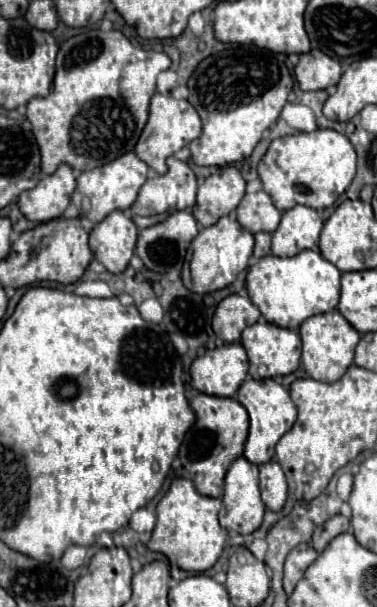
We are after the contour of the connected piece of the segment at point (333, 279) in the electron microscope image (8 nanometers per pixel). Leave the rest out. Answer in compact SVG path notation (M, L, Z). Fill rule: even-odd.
M306 249L288 259L276 255L262 257L248 269L246 289L250 301L260 309L260 316L268 323L298 329L308 317L336 309L340 299L340 275L342 273L318 251Z

